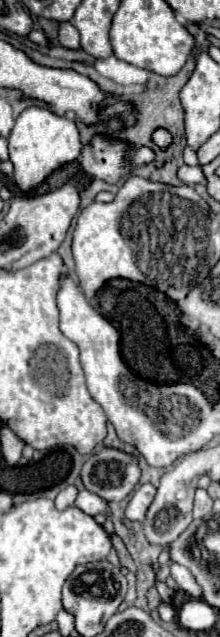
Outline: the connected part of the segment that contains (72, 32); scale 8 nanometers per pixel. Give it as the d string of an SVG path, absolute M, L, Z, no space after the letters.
M69 21L59 25L59 43L67 49L81 49L79 45L79 31Z

